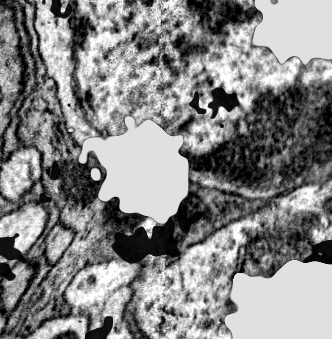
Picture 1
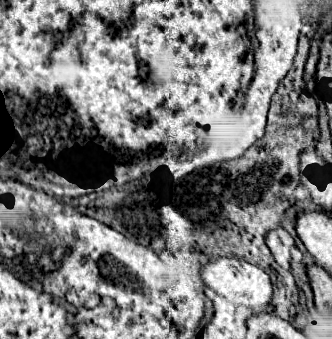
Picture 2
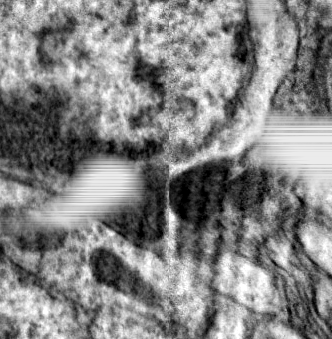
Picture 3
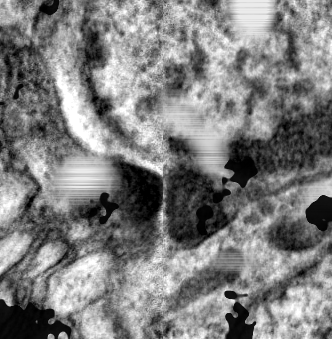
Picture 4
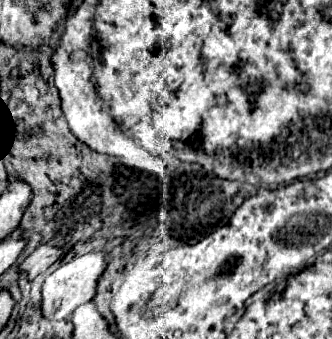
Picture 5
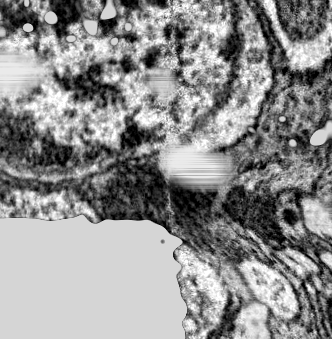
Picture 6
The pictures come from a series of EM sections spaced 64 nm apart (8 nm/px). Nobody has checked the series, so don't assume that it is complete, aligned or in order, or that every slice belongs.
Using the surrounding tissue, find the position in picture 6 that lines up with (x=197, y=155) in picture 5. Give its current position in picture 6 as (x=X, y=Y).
(x=132, y=154)

